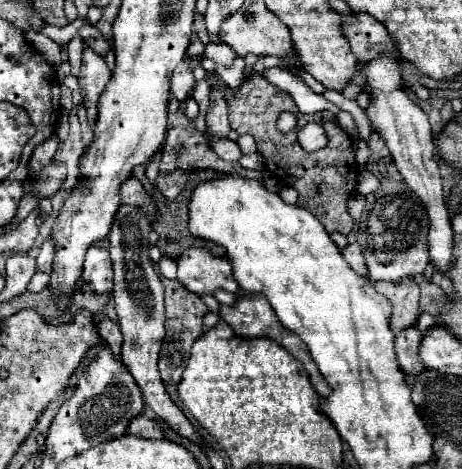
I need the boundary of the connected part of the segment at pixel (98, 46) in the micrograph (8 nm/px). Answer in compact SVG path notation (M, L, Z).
M83 38L85 44L89 44L89 48L95 52L95 54L101 54L105 56L105 52L109 50L109 42L103 40L103 38Z

